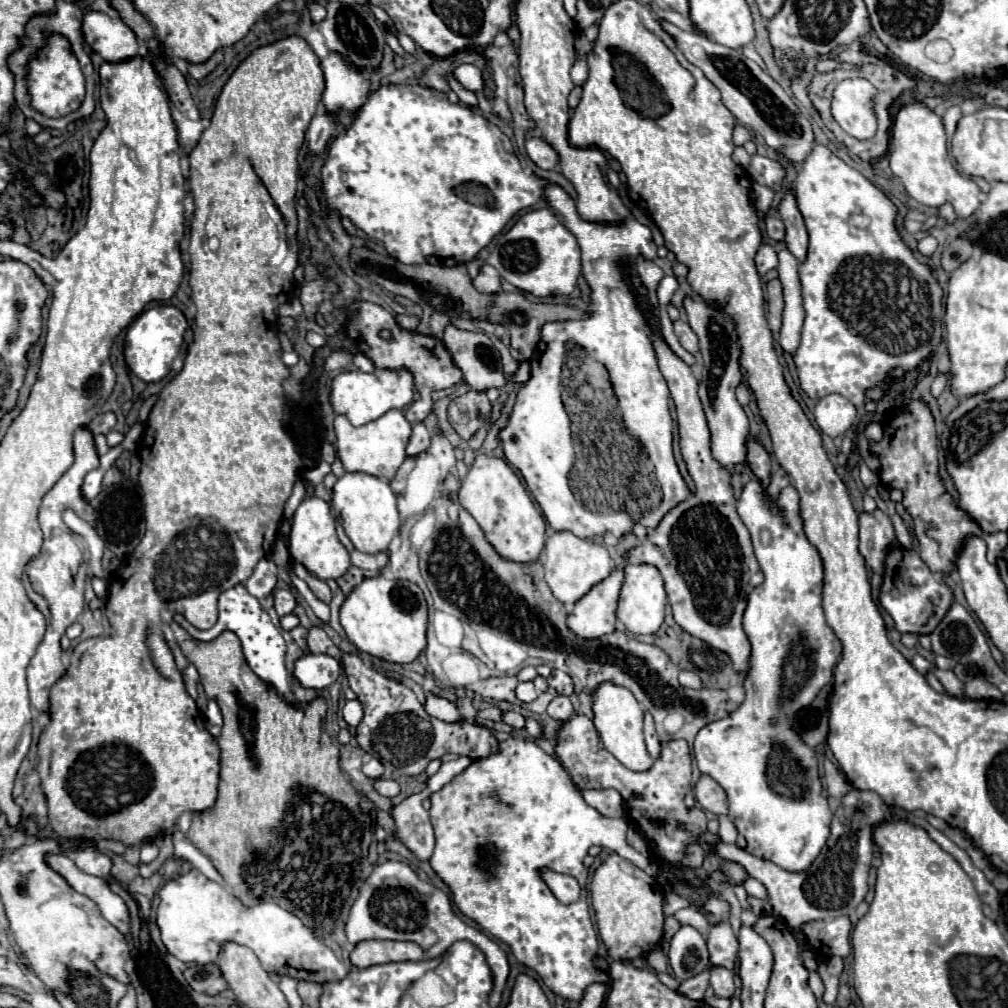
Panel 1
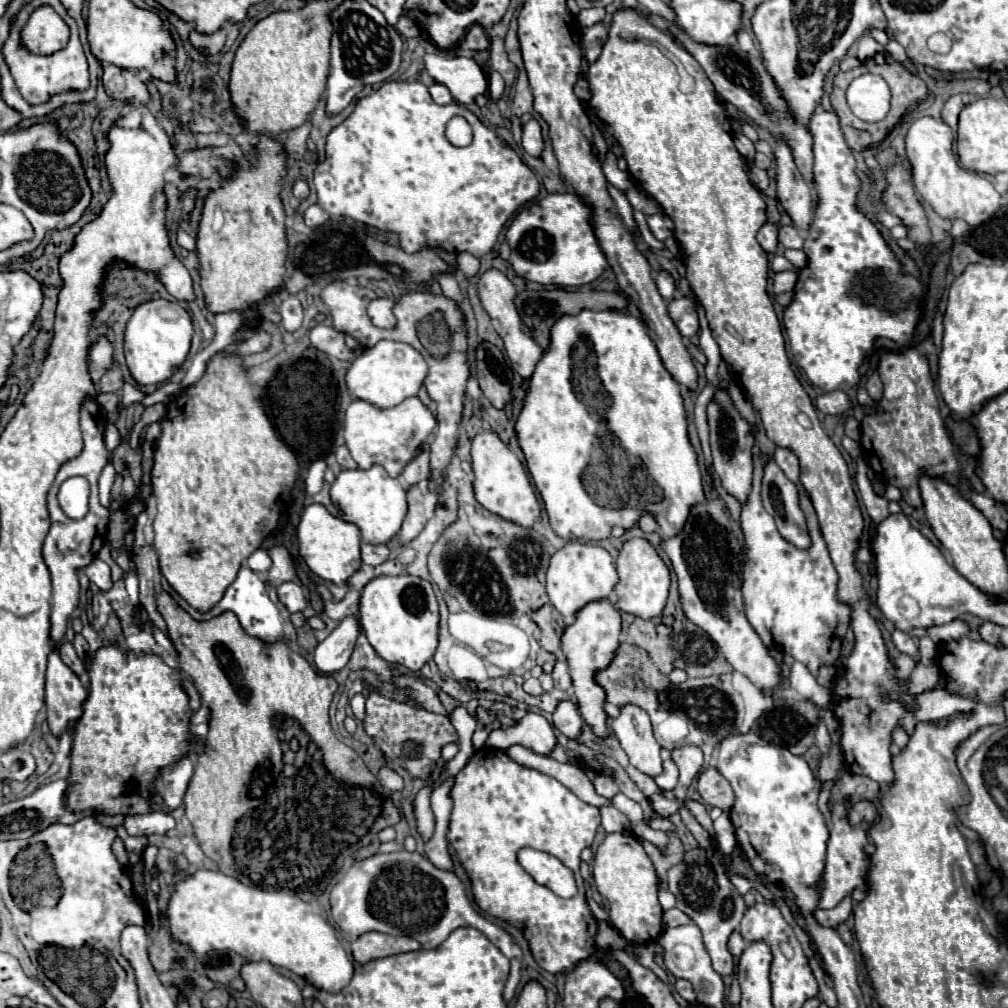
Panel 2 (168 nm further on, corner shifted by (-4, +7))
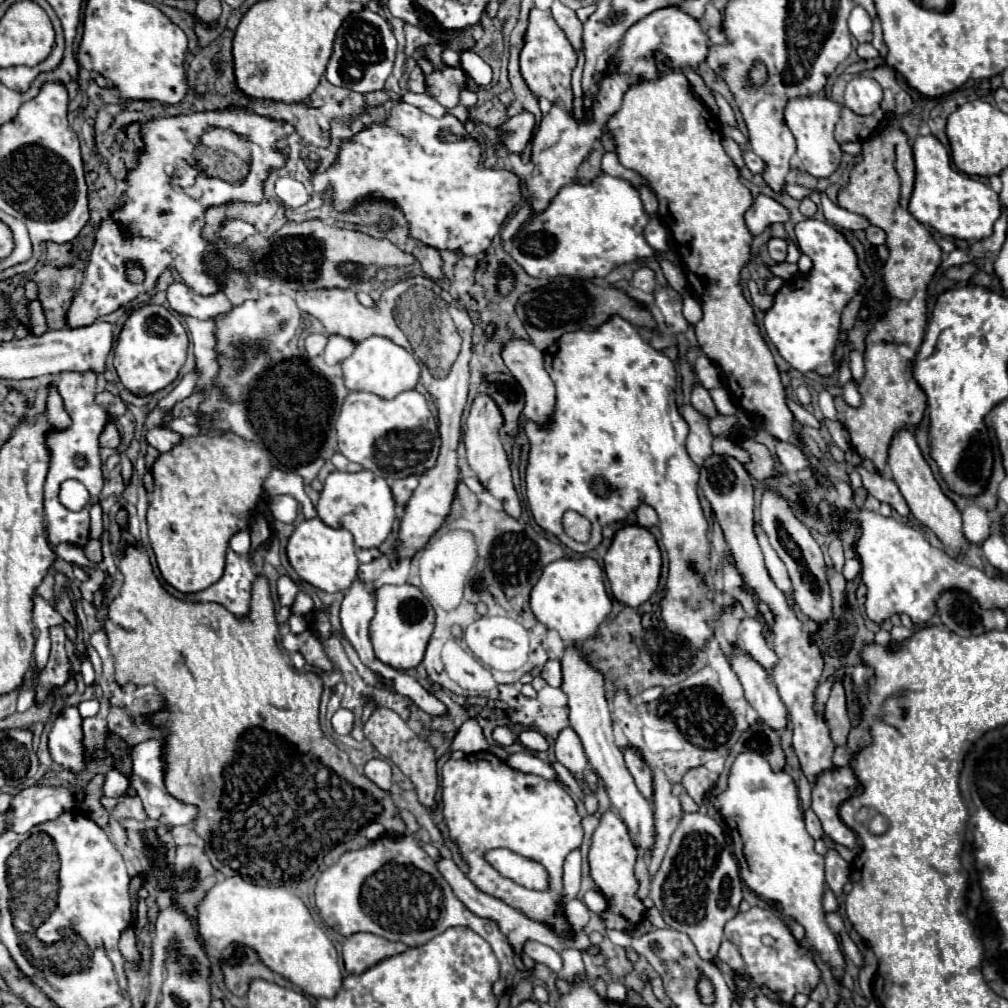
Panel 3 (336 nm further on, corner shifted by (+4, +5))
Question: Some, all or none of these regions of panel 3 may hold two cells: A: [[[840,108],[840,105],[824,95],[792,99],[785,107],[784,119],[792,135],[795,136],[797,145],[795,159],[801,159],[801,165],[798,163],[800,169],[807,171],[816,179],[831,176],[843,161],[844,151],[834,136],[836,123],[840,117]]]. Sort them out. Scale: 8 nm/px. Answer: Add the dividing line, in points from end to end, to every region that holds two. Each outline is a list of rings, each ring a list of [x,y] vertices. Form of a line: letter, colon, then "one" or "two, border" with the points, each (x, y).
A: one

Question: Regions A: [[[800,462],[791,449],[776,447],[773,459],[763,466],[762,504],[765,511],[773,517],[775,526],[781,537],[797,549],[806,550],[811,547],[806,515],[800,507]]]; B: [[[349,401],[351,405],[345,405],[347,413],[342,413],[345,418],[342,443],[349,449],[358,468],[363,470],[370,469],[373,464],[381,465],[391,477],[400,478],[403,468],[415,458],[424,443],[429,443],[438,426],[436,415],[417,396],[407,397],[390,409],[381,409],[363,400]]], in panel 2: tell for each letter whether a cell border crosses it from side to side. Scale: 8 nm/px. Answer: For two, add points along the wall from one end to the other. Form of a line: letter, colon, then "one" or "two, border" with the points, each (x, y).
A: two, border (773, 459), (780, 470), (799, 485)
B: one

